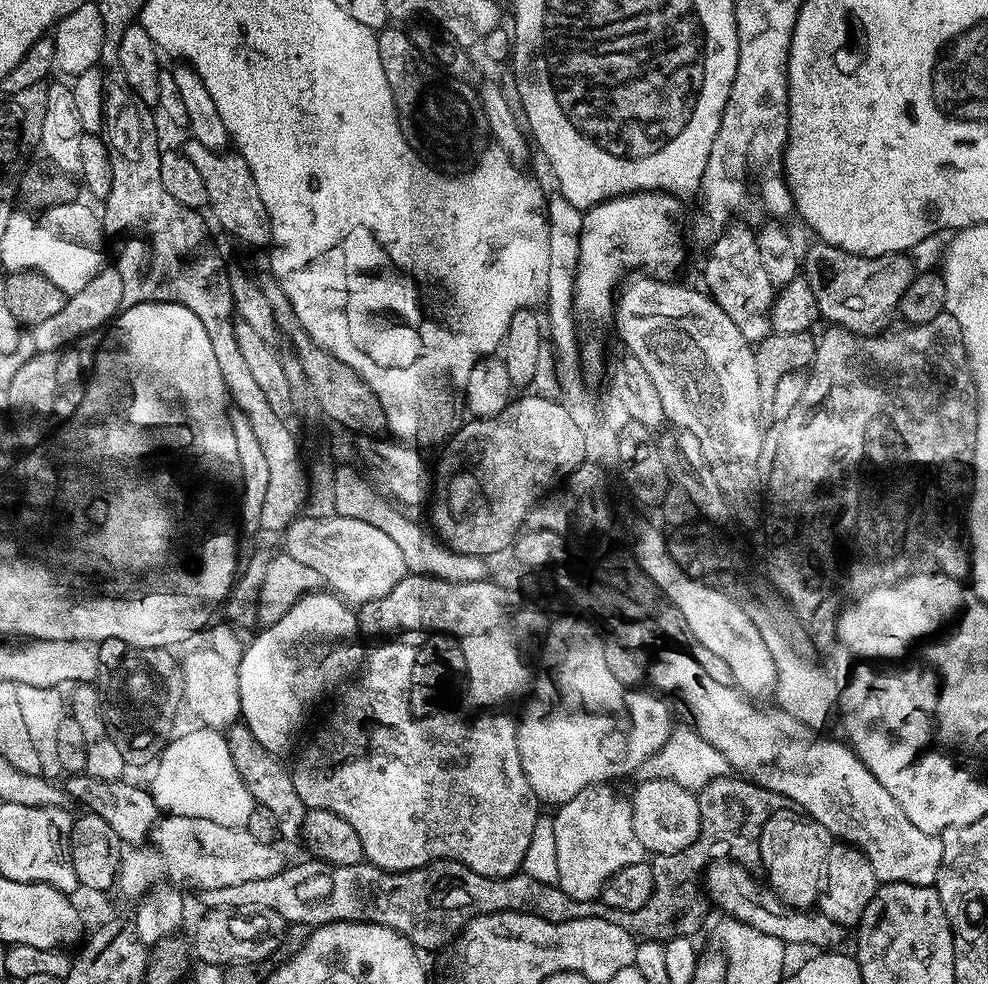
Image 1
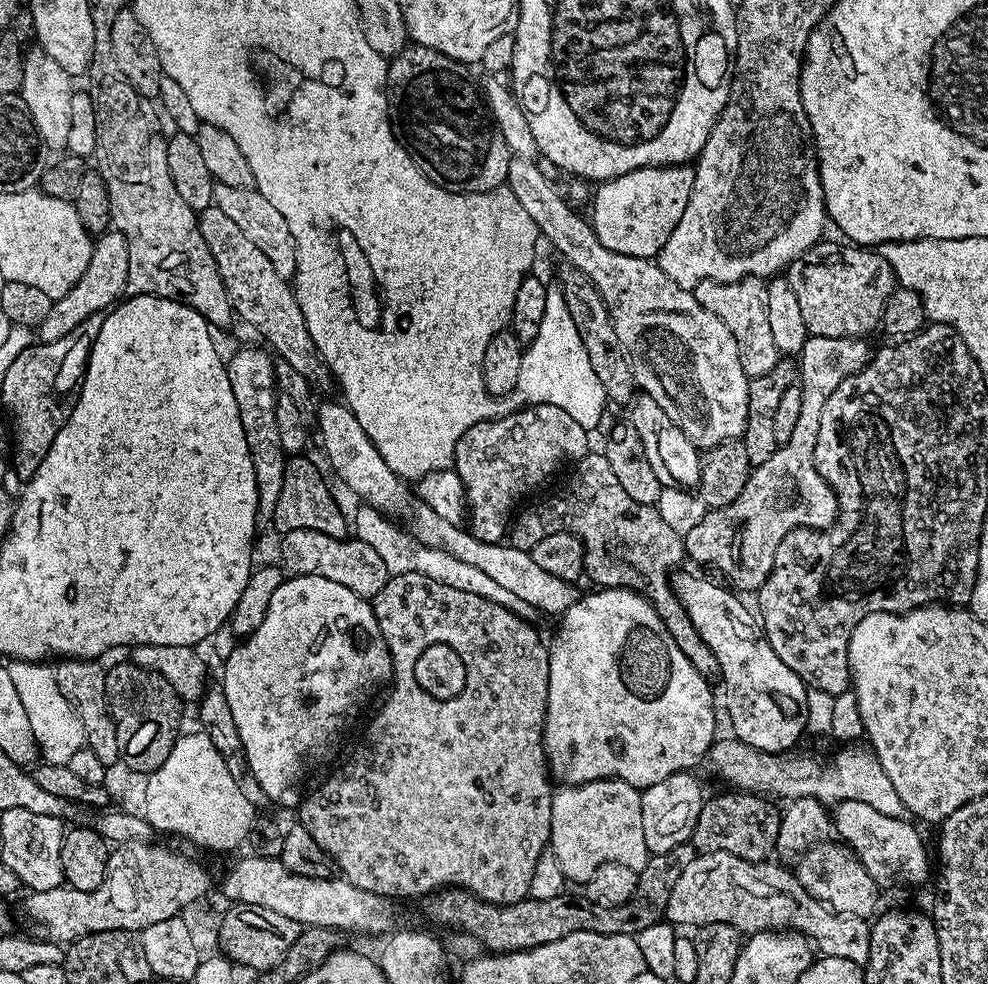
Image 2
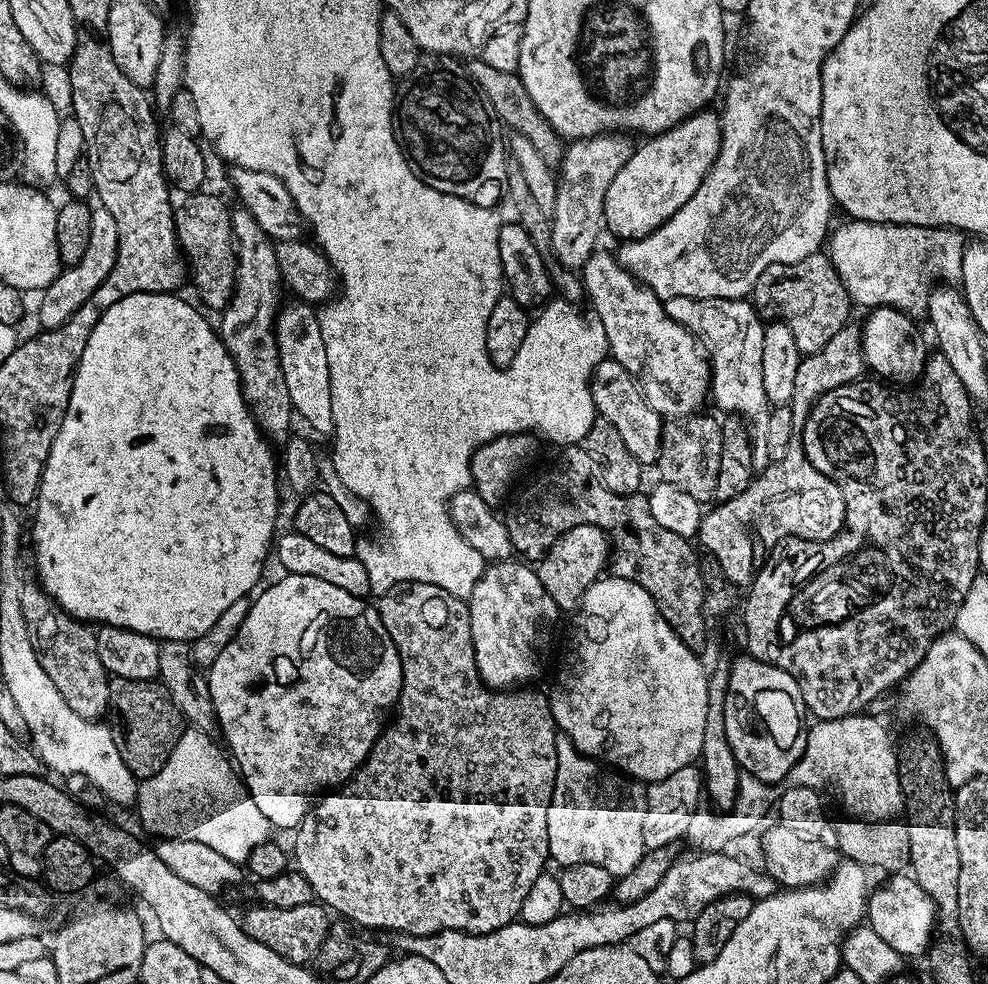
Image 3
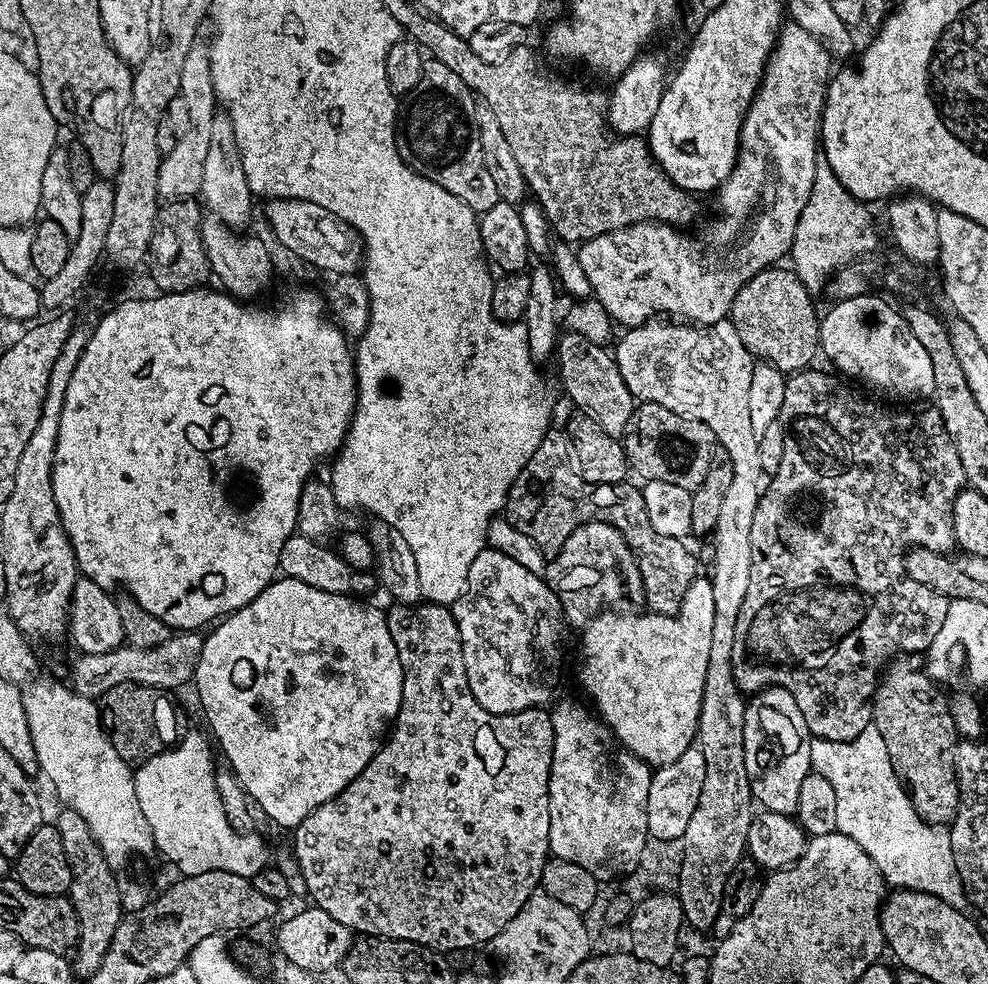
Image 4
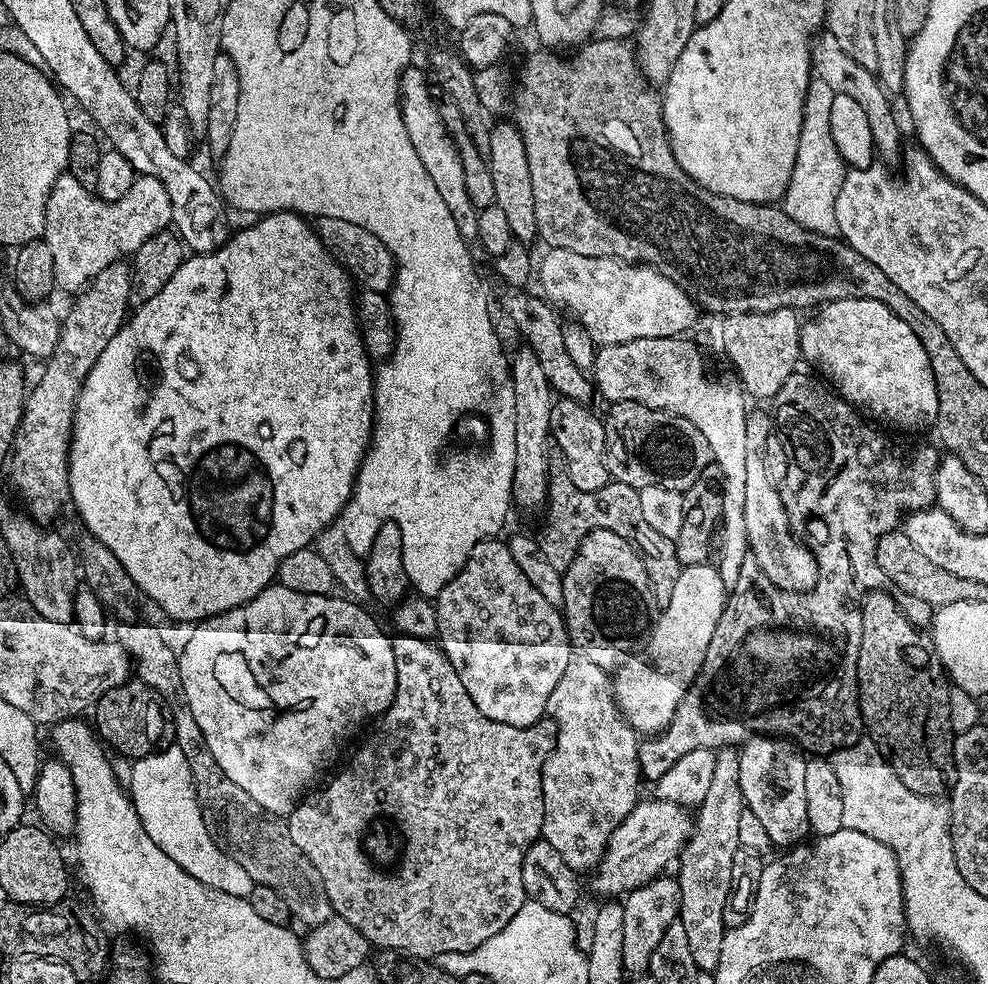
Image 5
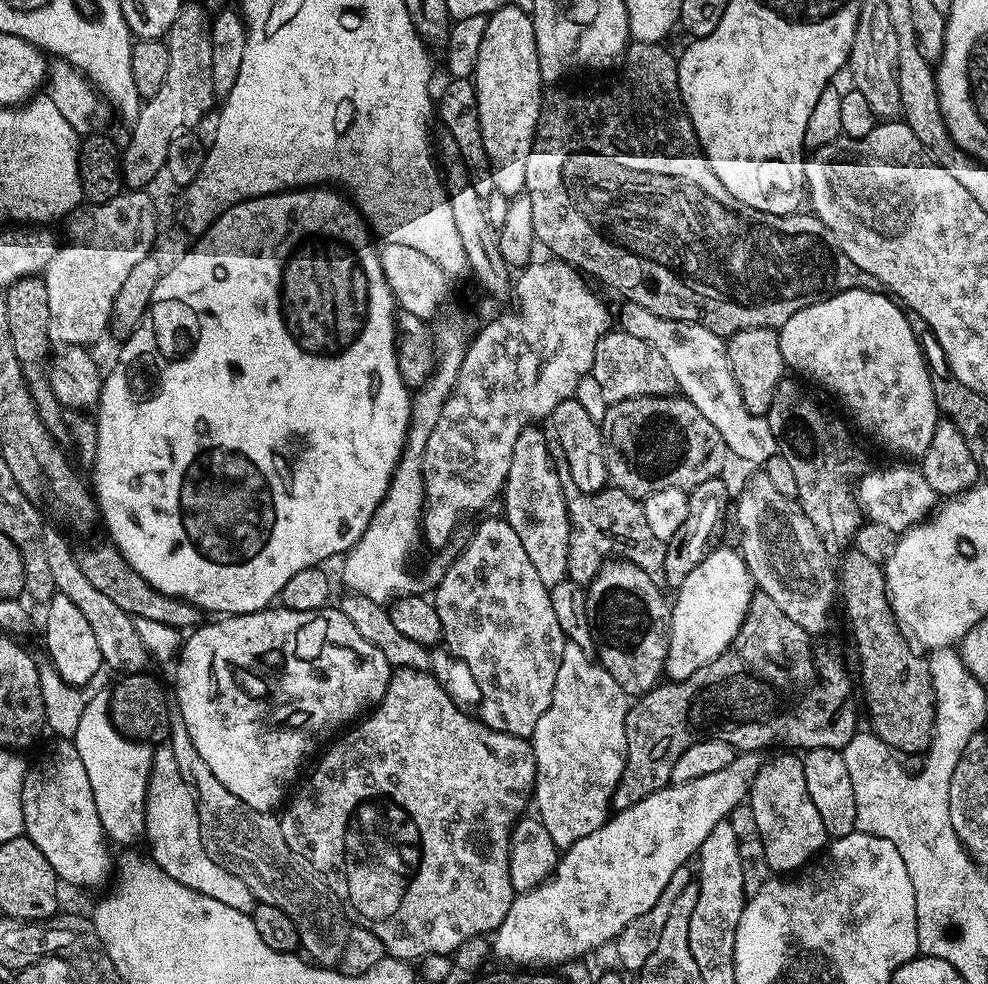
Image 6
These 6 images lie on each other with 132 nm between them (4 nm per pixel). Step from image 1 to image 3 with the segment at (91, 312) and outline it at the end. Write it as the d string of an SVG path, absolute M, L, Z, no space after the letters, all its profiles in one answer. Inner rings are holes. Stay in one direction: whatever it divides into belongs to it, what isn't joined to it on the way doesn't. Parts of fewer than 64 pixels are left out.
M99 206L92 208L90 214L90 243L86 245L86 254L76 264L67 265L61 271L58 278L49 288L43 289L40 300L40 325L41 329L61 328L66 321L106 282L106 274L114 270L114 262L118 258L118 225L114 223L114 218L110 215L110 210Z

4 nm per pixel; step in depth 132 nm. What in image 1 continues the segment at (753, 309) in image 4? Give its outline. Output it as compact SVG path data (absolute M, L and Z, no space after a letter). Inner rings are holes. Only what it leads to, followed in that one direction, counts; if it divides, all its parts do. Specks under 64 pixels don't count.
M816 242L808 253L803 253L802 276L814 294L820 316L828 319L829 325L845 328L860 336L874 336L893 323L892 315L897 315L902 294L906 294L906 286L910 286L912 277L917 275L918 268L912 265L912 258L902 252L891 252L885 256L859 256L838 246Z

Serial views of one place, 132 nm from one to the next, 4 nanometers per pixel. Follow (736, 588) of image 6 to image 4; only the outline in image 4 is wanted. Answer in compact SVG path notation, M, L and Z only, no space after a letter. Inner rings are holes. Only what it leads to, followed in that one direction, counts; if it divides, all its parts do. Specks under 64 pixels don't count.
M698 578L686 590L684 601L680 607L680 612L676 616L657 616L651 610L644 610L641 616L636 612L620 612L624 610L605 610L599 612L589 624L585 624L582 629L584 637L580 640L580 680L584 683L586 691L592 695L592 700L596 703L595 711L601 720L608 725L608 729L616 737L618 743L629 752L634 753L639 760L644 761L649 766L659 766L674 762L686 750L693 747L696 738L696 727L700 717L700 707L702 706L702 690L706 682L706 662L710 662L710 630L714 630L714 594L712 593L712 582L708 578Z

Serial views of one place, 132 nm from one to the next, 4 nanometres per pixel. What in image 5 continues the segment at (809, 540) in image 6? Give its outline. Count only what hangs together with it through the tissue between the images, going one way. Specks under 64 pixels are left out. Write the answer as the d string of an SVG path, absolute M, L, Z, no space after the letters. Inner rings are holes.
M749 411L746 418L746 538L750 555L772 582L790 594L811 592L820 577L816 555L803 539L792 531L777 484L766 471L766 438L773 435L774 420L764 412Z

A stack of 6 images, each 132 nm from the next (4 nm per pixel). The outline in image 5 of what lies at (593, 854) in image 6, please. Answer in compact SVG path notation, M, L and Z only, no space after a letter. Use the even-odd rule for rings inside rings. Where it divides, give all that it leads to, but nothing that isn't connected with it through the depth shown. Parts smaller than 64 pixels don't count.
M659 798L641 799L614 832L604 856L594 869L592 888L600 898L620 898L655 880L668 863L679 857L684 843L692 837L693 817L689 809Z

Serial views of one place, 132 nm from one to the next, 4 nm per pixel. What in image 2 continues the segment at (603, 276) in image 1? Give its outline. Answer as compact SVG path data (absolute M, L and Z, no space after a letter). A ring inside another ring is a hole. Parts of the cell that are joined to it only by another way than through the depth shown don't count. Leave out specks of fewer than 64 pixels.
M687 163L639 168L630 174L603 181L590 200L590 223L594 234L598 234L598 242L602 242L606 250L634 258L647 260L659 257L662 246L666 246L666 238L674 234L674 226L678 226L686 210L695 177L695 167Z

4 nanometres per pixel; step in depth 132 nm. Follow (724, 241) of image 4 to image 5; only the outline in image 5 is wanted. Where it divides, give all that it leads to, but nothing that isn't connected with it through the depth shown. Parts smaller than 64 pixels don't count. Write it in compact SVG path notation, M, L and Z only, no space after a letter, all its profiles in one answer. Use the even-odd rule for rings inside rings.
M548 248L545 256L538 260L538 280L540 276L540 284L544 287L543 295L549 304L557 309L565 310L569 308L573 312L571 314L590 334L590 338L597 346L605 344L621 344L622 342L634 342L638 338L666 338L667 336L679 337L687 328L692 328L696 324L696 312L698 313L698 305L695 300L691 300L677 284L669 278L663 276L657 268L649 268L647 264L629 264L627 260L615 260L614 258L590 258L586 254L574 254L574 250L562 250L561 248Z

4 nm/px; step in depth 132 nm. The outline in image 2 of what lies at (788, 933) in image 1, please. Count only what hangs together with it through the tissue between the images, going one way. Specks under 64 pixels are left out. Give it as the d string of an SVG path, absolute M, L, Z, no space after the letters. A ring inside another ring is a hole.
M702 852L685 866L682 874L670 890L668 904L664 907L663 919L673 926L680 924L713 924L726 922L734 926L741 934L767 932L769 930L787 930L799 934L820 956L830 958L850 958L850 962L861 966L868 961L870 954L870 924L863 916L835 912L828 905L814 898L798 882L795 871L779 868L776 864L756 864L755 859L744 860L735 852Z

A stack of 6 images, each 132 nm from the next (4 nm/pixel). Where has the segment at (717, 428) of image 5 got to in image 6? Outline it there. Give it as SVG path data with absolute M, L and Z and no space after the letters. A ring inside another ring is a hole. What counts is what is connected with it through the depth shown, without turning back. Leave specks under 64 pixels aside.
M609 330L601 336L594 350L590 375L599 383L608 405L630 398L666 396L676 388L670 366L666 366L662 354L658 354L650 342L642 342L642 338L634 338L634 334L626 334L623 330Z

